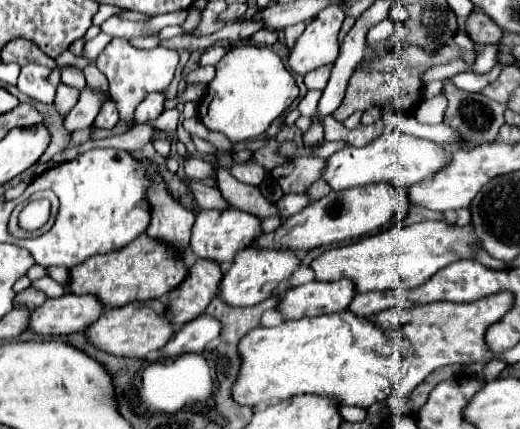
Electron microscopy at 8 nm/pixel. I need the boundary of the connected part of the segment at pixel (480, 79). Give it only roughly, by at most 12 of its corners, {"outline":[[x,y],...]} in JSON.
{"outline":[[501,63],[487,74],[463,72],[451,78],[461,90],[479,93],[500,75]]}

